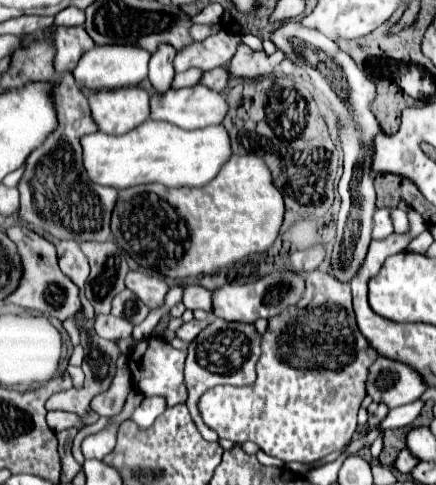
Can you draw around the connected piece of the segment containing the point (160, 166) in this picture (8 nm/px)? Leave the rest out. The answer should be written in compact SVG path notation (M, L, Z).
M146 120L138 128L122 136L110 136L104 132L88 134L82 138L84 168L96 184L130 188L136 184L160 182L168 188L178 186L204 186L218 176L222 166L230 160L230 136L226 128L208 126L200 130L184 130L170 122Z

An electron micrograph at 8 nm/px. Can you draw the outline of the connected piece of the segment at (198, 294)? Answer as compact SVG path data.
M184 286L184 306L190 310L202 308L206 312L212 312L212 290L204 286Z

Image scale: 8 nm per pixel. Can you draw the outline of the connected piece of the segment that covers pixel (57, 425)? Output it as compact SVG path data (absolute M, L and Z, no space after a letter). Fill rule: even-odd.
M52 410L48 412L48 426L54 430L54 432L60 432L64 428L70 426L70 420L66 418L66 412L62 410Z

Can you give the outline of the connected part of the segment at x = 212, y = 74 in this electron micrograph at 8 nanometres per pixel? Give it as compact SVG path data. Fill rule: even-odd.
M218 66L214 70L208 70L202 78L202 84L208 86L208 88L214 88L218 92L222 92L226 86L228 86L228 80L230 80L230 74L226 70L226 66Z

